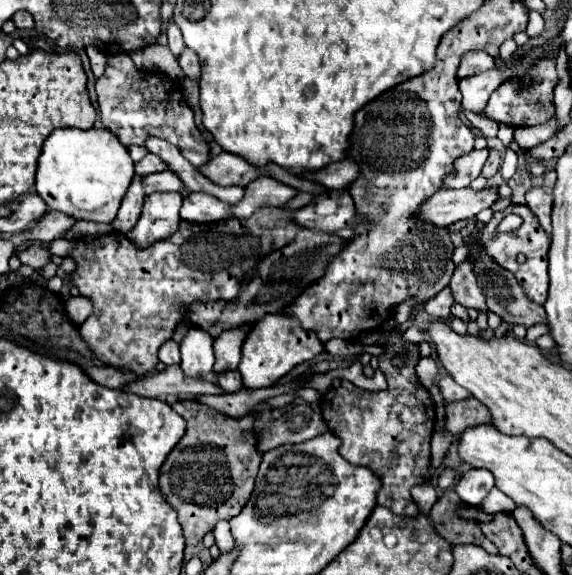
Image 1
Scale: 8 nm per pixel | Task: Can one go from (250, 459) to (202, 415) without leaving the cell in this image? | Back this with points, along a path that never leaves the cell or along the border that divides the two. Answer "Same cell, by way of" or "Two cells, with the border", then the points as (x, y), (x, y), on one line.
Same cell, by way of (229, 432)

